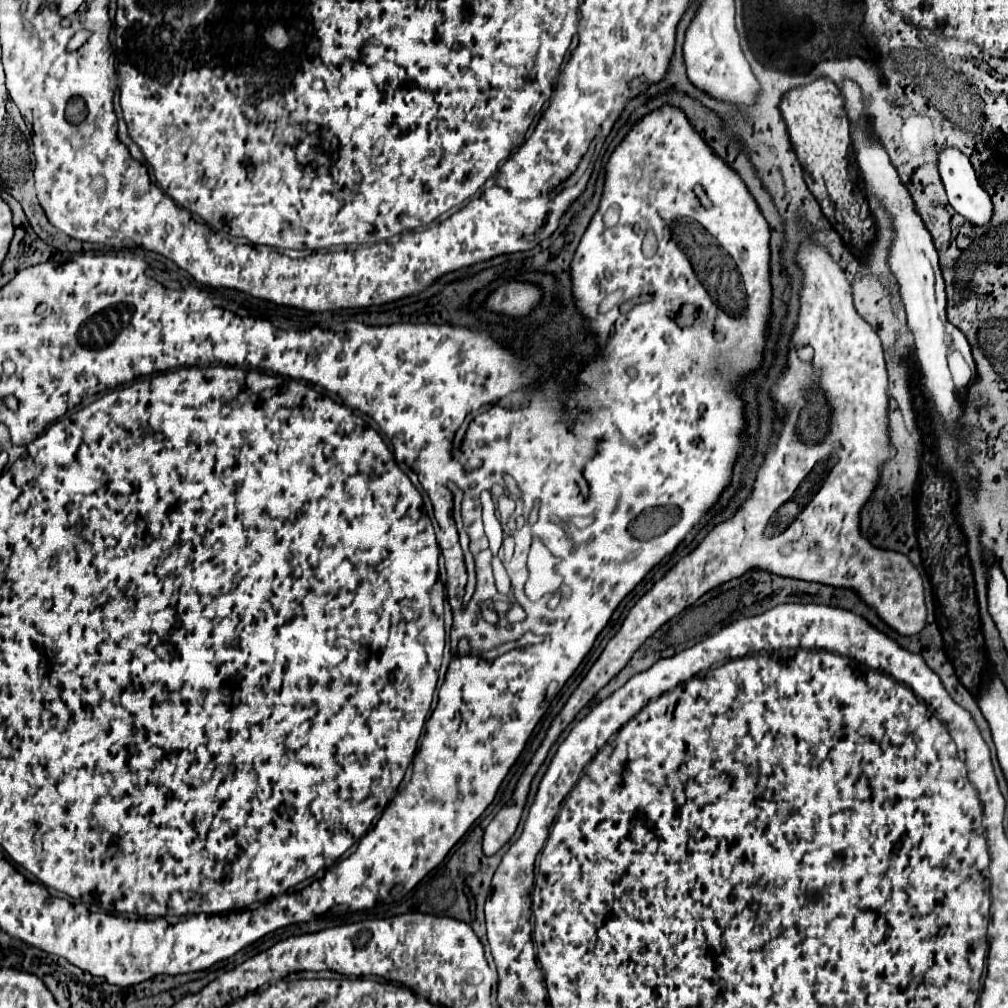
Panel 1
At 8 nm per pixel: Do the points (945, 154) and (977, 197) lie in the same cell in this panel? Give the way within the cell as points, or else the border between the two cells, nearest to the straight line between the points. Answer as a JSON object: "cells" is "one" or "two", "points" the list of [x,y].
{"cells":"one","points":[[959,172]]}

